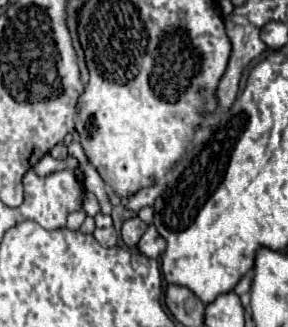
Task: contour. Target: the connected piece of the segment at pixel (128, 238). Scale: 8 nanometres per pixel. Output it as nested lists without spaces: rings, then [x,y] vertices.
[[[132,217],[122,225],[122,239],[128,247],[136,247],[138,239],[144,235],[144,231],[146,231],[146,223],[140,221],[138,217]]]

